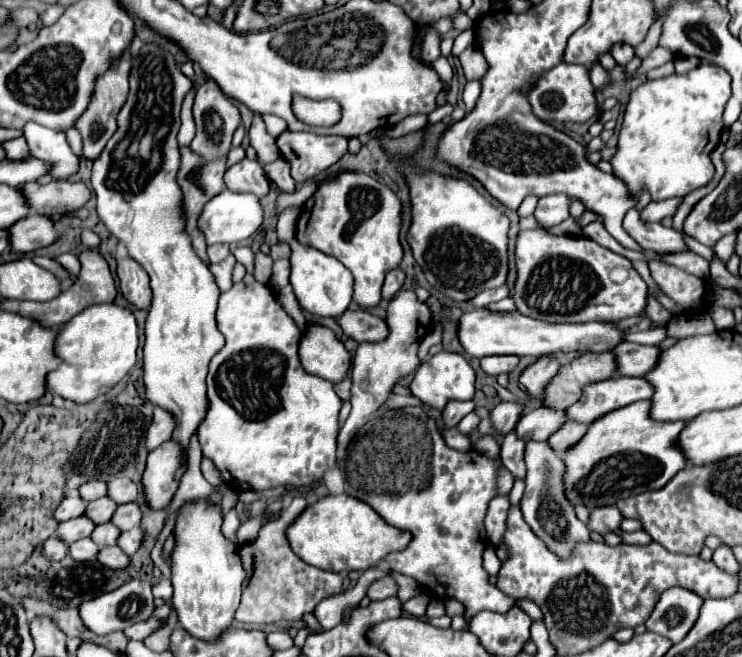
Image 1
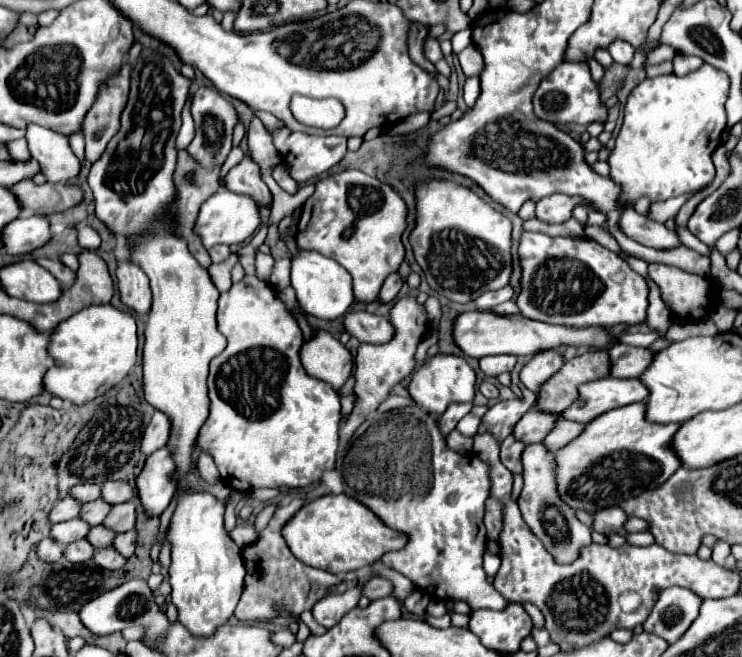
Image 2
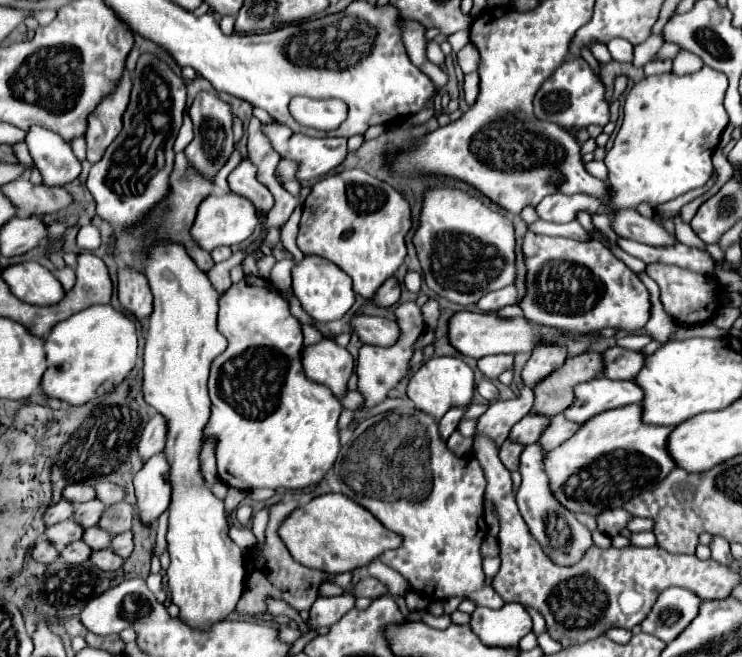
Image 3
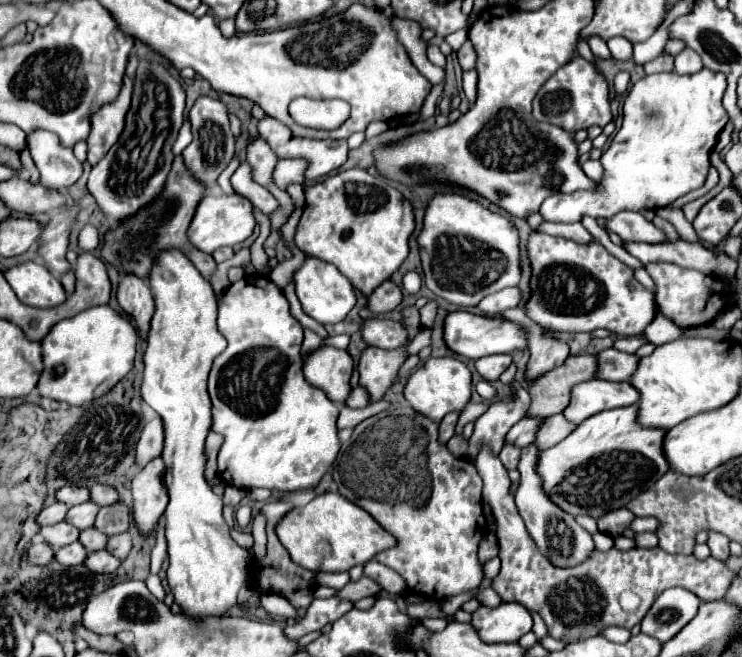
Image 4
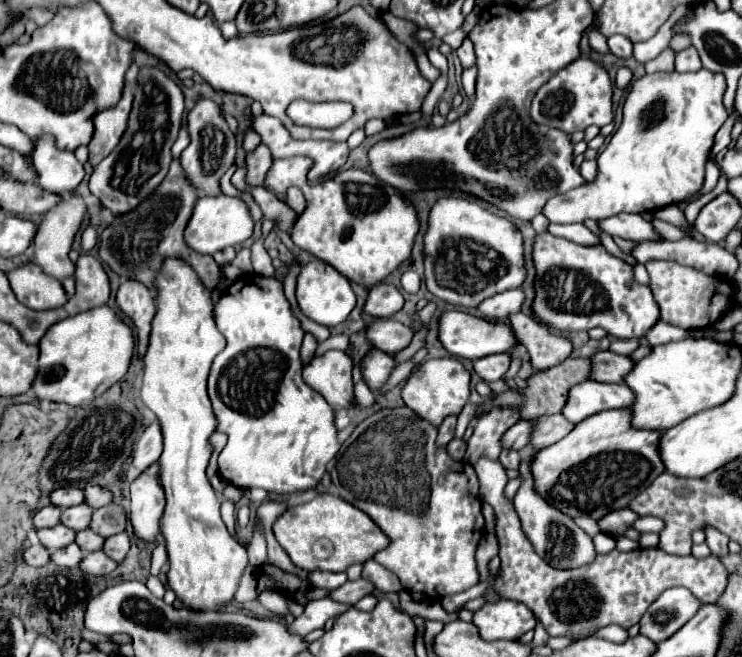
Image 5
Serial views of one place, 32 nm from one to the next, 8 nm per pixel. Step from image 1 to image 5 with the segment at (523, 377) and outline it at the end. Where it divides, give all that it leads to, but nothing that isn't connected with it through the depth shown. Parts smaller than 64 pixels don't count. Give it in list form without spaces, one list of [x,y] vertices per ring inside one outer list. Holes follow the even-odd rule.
[[[524,312],[510,316],[508,320],[520,344],[528,348],[532,364],[536,366],[538,372],[564,362],[572,354],[574,346],[570,338],[548,332],[544,326],[538,326],[532,318],[528,318]]]

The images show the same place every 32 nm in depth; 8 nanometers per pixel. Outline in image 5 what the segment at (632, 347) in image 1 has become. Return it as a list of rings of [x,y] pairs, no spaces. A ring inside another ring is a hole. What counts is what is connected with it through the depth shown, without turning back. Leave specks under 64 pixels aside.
[[[598,352],[592,358],[590,380],[594,382],[622,382],[622,378],[632,370],[632,360],[614,352]]]

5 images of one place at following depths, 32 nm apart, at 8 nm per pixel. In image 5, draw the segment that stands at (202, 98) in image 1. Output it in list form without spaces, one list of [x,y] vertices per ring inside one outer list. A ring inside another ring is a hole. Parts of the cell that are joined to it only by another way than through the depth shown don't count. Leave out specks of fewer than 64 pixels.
[[[200,100],[188,112],[188,134],[190,134],[190,144],[180,154],[180,166],[184,170],[184,176],[202,196],[218,196],[220,178],[234,164],[234,154],[236,154],[236,136],[224,122],[222,108],[212,100]]]

